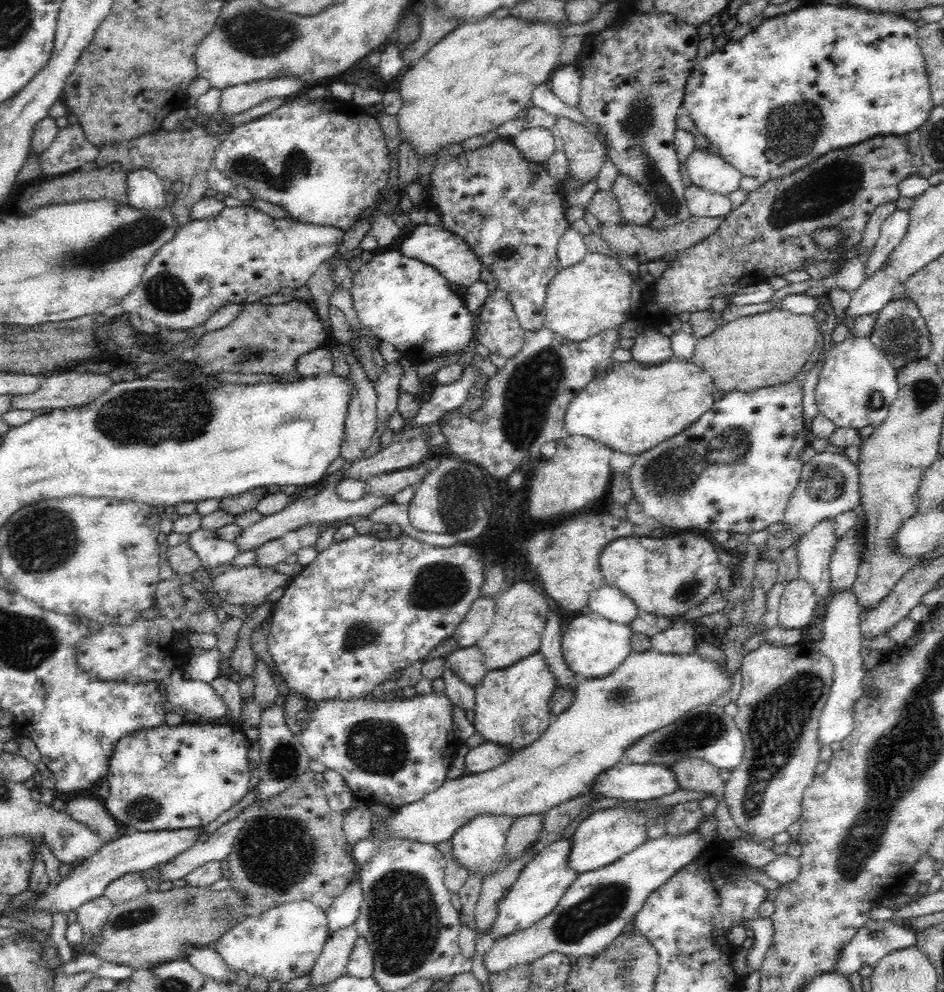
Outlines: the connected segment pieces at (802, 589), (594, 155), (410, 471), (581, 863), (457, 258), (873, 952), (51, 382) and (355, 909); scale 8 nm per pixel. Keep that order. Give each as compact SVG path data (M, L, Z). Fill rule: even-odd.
M798 577L788 582L779 603L778 624L788 630L808 627L818 606L812 585Z
M557 117L553 130L564 141L568 157L568 177L576 177L580 186L596 179L605 161L606 146L590 131L567 117Z
M428 462L412 465L410 468L401 468L386 474L372 476L364 480L368 495L388 495L393 497L410 486L418 486L428 476L432 464Z
M614 806L599 809L580 822L572 840L572 848L568 854L568 867L580 874L597 868L608 866L616 862L625 854L638 848L646 842L649 827L643 820L645 816L638 813L638 809L628 806Z
M417 225L410 232L410 236L400 242L398 253L432 266L432 269L436 269L456 289L459 287L468 288L475 284L480 278L482 268L484 268L481 259L476 258L476 255L470 251L470 247L468 247L468 243L464 239L456 237L454 233L448 233L440 225Z
M869 918L864 926L858 928L858 932L854 934L854 938L848 944L842 946L840 954L836 956L838 957L837 964L832 971L848 976L849 974L860 971L863 967L874 967L883 956L895 950L914 946L918 932L921 932L921 930L896 923L893 919L876 921Z
M76 369L72 371L47 373L42 377L42 384L38 390L27 395L12 397L10 409L33 411L38 410L38 408L56 410L84 406L84 404L96 400L106 390L110 390L112 384L114 382L110 379L109 375L80 372Z
M356 880L351 882L340 896L337 896L332 906L327 910L328 930L346 928L355 924L363 901L363 888Z

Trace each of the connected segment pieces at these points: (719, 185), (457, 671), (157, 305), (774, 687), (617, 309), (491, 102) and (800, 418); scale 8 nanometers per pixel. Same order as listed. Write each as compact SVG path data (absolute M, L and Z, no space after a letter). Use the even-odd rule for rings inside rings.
M695 148L685 160L685 165L694 186L726 196L739 189L743 174L720 154Z
M477 644L468 648L460 647L449 654L445 666L472 688L476 687L489 671L485 665L484 653Z
M245 205L225 207L217 218L191 221L180 227L175 238L150 259L140 284L119 304L124 312L138 314L160 327L181 331L196 329L226 304L258 303L262 297L276 294L283 287L295 290L306 285L322 262L338 252L344 234L344 231L330 225L274 219Z
M761 643L758 648L744 655L739 669L742 689L737 701L738 715L734 721L741 731L745 752L742 762L725 781L725 801L732 819L742 830L742 836L771 839L801 818L804 791L816 776L816 767L820 762L819 718L829 698L834 663L812 648L804 656L786 658L786 648L782 648L782 645Z
M592 252L575 266L561 269L550 282L544 304L543 327L559 334L561 339L583 342L604 330L612 330L632 317L633 278L618 259Z
M512 15L462 22L454 32L442 37L420 60L414 62L399 81L403 105L396 116L400 136L414 145L418 160L436 154L448 144L462 144L466 138L496 130L500 124L517 118L518 112L529 106L536 86L546 83L552 73L562 66L558 61L565 38L562 27L562 23L530 22Z
M820 329L818 342L816 342L816 348L814 348L812 356L806 360L806 364L802 366L800 372L794 378L790 379L790 382L781 385L760 387L752 391L730 391L721 399L717 399L708 412L704 412L696 422L692 423L692 426L688 426L686 430L682 430L680 434L676 434L676 436L660 442L658 446L654 446L654 448L650 448L646 452L633 455L633 462L628 468L628 475L631 477L633 496L644 507L644 514L648 515L652 520L660 522L663 526L684 530L687 528L700 528L705 534L707 532L740 532L740 534L749 535L750 533L767 529L771 524L781 522L782 518L784 518L784 512L786 512L786 506L788 506L788 500L790 500L792 492L798 487L801 480L803 463L798 459L798 452L804 446L808 445L808 442L804 438L805 424L802 407L804 389L802 387L804 386L806 375L816 365L819 354L823 351L824 338L823 332Z

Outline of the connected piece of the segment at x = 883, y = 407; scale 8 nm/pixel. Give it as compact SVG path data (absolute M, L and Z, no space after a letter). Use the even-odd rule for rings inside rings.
M849 334L844 342L833 346L824 360L815 388L819 413L838 428L876 427L888 416L890 406L898 398L897 374L893 363L874 347L869 338Z

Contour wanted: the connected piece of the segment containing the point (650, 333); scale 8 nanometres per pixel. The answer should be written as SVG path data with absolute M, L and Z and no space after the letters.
M644 328L636 336L635 344L630 348L632 360L642 366L656 366L668 361L672 353L671 338L660 333L658 328Z

